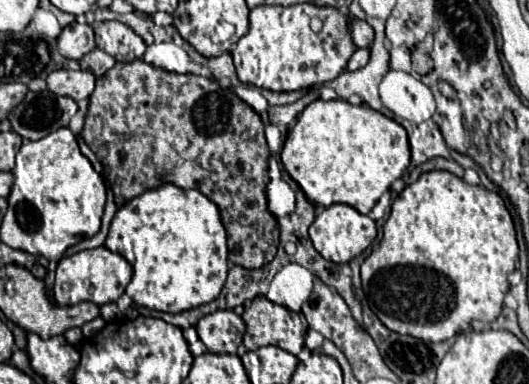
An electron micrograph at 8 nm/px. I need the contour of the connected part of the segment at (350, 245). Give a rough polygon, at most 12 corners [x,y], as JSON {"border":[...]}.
{"border":[[350,205],[318,211],[316,251],[348,263],[376,239],[376,223]]}

